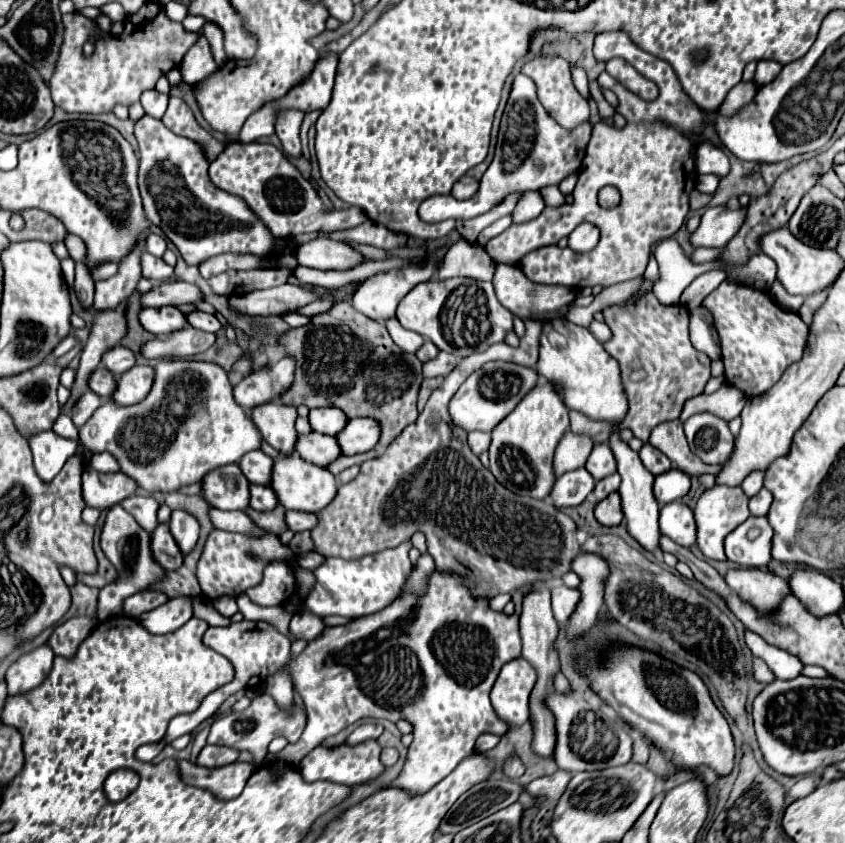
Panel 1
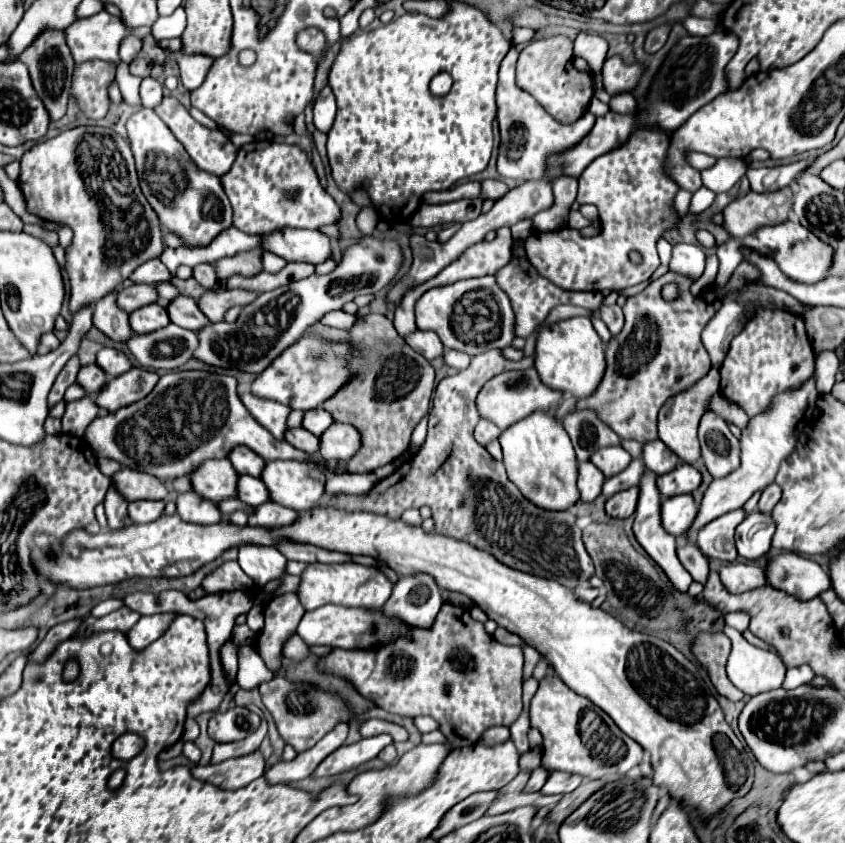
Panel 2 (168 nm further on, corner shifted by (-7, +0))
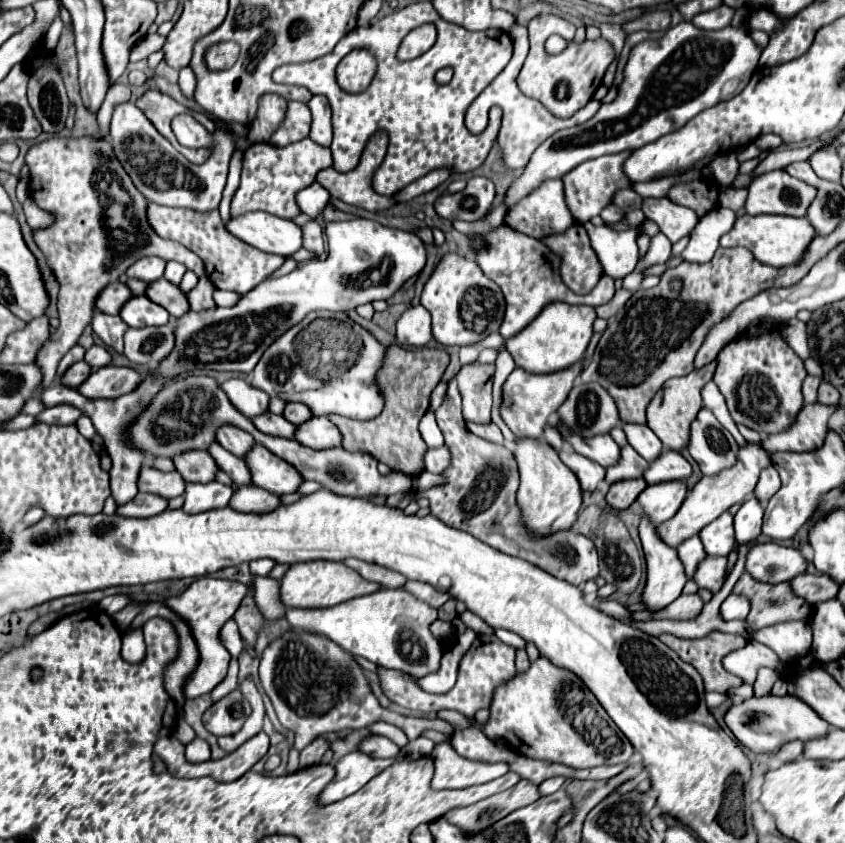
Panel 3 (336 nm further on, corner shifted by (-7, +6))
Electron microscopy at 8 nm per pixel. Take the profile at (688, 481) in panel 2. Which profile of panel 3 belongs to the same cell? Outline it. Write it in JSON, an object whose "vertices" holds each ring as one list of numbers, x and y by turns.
{"vertices":[[662,451,662,455,650,463,644,471,644,479,648,485,666,483,666,481,682,481,692,475,692,465,676,451]]}

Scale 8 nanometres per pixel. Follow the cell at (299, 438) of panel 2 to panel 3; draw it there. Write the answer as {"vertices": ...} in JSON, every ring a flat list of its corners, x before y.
{"vertices":[[266,413,266,415,258,415,258,419,252,419,254,425,268,435,278,435,278,437,286,437,292,439,296,433,296,425,286,421,282,415,274,415,274,413]]}

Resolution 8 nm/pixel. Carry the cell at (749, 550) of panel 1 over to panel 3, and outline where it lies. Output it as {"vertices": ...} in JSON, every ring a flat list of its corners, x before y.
{"vertices":[[750,497,742,503,740,511,734,517,734,529,736,529,736,549,728,555,728,574,731,572,736,559,738,559,738,549,740,545,750,545,758,539,762,533,762,517,764,509,756,497]]}

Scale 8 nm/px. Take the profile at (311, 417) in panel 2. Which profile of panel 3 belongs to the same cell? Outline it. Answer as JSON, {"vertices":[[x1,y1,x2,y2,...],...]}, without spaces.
{"vertices":[[286,403,286,409,284,409,284,417,294,423,294,425,300,425,300,423,306,423,308,419,312,419,312,411,310,407,302,405,302,403]]}

